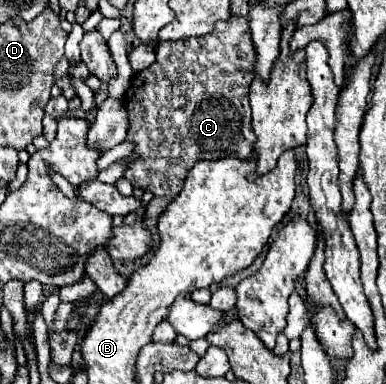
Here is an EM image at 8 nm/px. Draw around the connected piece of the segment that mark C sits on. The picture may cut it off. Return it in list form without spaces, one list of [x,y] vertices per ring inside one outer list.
[[[242,16],[218,22],[212,34],[200,38],[160,42],[154,64],[134,74],[126,90],[126,140],[134,144],[138,158],[130,160],[122,178],[134,188],[172,200],[194,162],[226,156],[246,160],[256,140],[254,132],[250,132],[252,116],[248,102],[252,70],[254,46],[248,20]]]

